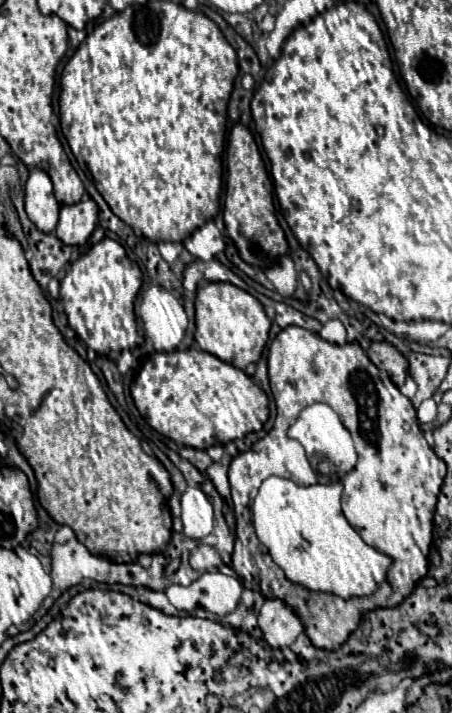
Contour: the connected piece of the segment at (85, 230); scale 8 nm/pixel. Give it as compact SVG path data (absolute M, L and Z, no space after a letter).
M83 197L75 205L61 205L55 235L67 245L83 245L97 225L97 205L91 197Z

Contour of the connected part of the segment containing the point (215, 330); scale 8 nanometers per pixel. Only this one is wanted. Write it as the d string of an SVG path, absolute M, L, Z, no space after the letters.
M207 281L199 285L195 297L195 341L199 347L221 361L227 361L239 369L245 369L249 363L257 363L271 329L271 321L265 315L263 305L249 295L247 291L231 285L231 283L213 283Z

